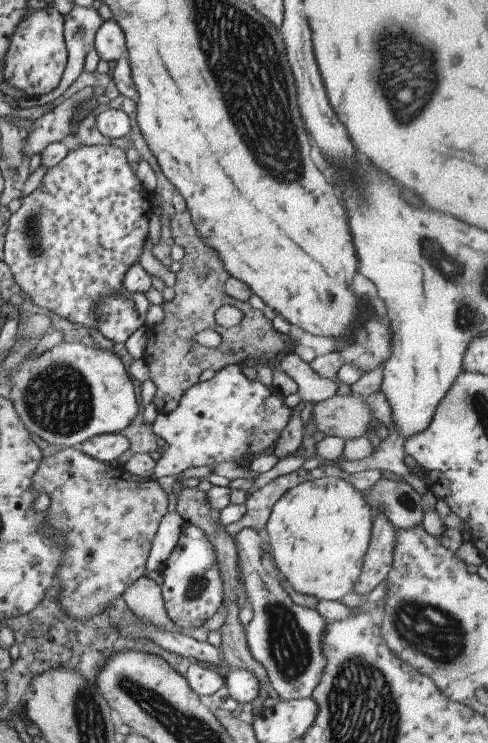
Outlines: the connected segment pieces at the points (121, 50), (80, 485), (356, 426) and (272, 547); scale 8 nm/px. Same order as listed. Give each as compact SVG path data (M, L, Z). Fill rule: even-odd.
M116 20L104 21L95 34L94 48L98 56L106 62L116 62L118 58L126 57L124 34Z
M62 447L55 454L44 458L32 478L32 488L38 492L38 494L46 493L50 496L50 504L48 509L45 511L44 516L48 516L48 522L44 524L44 532L48 536L52 534L64 534L64 542L66 542L66 550L64 550L64 560L60 564L58 572L56 572L56 585L60 588L60 594L58 594L58 604L60 608L68 614L68 618L76 620L76 622L88 622L88 618L94 618L96 614L100 614L108 604L116 599L124 596L126 588L136 582L138 578L142 578L144 574L147 574L146 561L150 554L152 541L154 540L155 534L162 530L162 520L164 515L168 513L168 494L160 486L156 478L146 479L142 477L134 476L130 474L128 470L122 467L110 467L105 462L93 459L91 456L84 454L80 449L73 449L72 447Z
M334 395L318 401L311 410L312 422L326 436L342 437L346 441L365 435L372 422L372 408L362 395Z
M322 477L288 490L272 507L263 533L279 574L296 592L341 601L360 578L373 519L359 489L340 477Z

